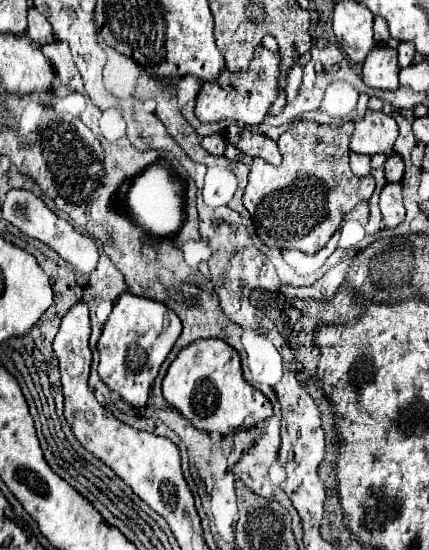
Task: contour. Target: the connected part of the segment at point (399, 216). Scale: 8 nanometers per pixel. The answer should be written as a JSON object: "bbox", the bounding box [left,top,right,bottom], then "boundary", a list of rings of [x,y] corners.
{"bbox":[379,184,405,228],"boundary":[[[385,184],[381,198],[379,198],[383,224],[387,228],[397,228],[405,220],[405,208],[403,208],[403,196],[401,196],[401,184]]]}

